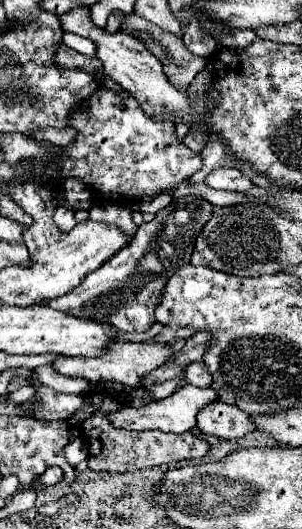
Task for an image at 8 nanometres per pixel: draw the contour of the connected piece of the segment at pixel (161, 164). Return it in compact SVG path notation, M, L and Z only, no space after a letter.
M97 89L85 109L73 113L73 125L79 137L69 147L59 149L59 165L65 177L77 177L99 195L119 195L139 199L157 195L177 183L189 179L201 169L201 157L193 155L175 137L175 123L171 119L147 117L131 93Z

